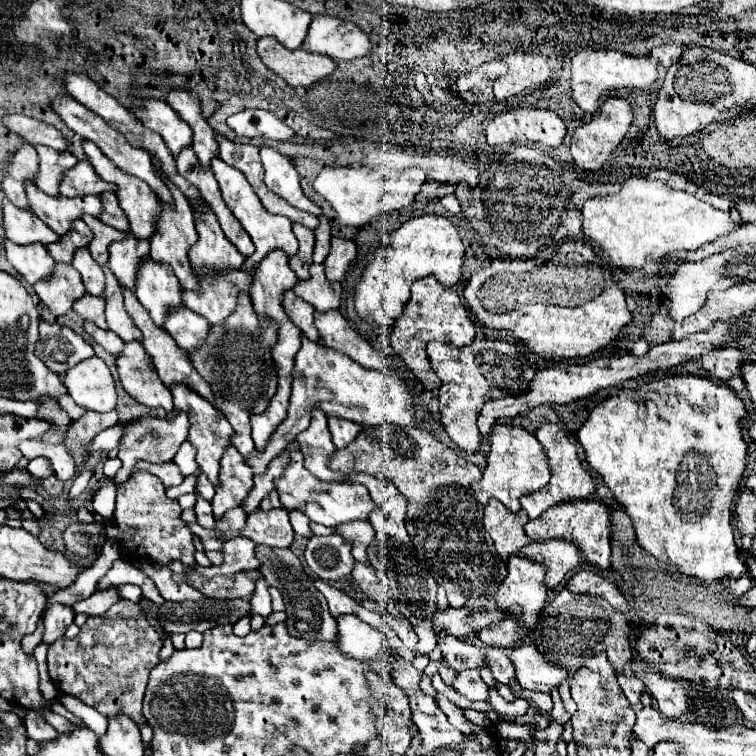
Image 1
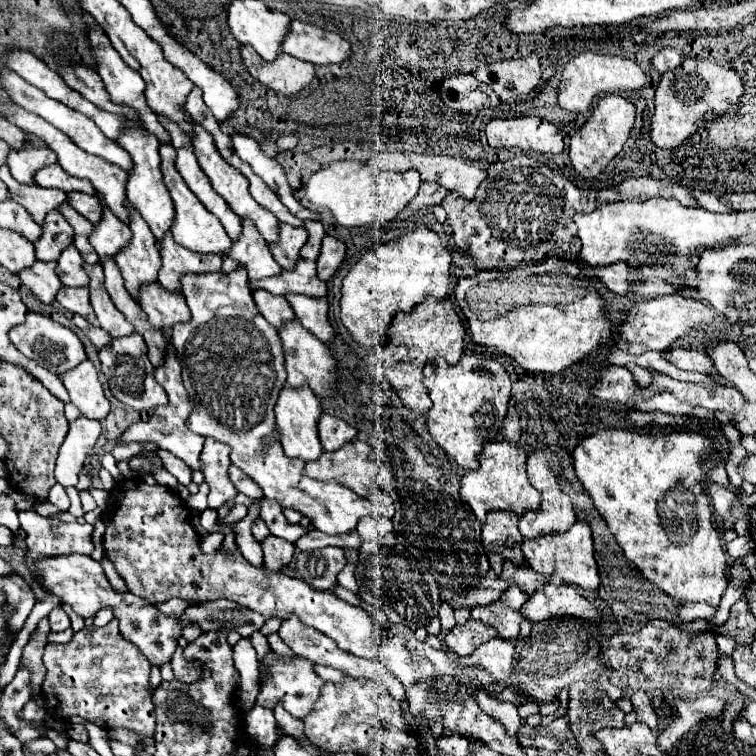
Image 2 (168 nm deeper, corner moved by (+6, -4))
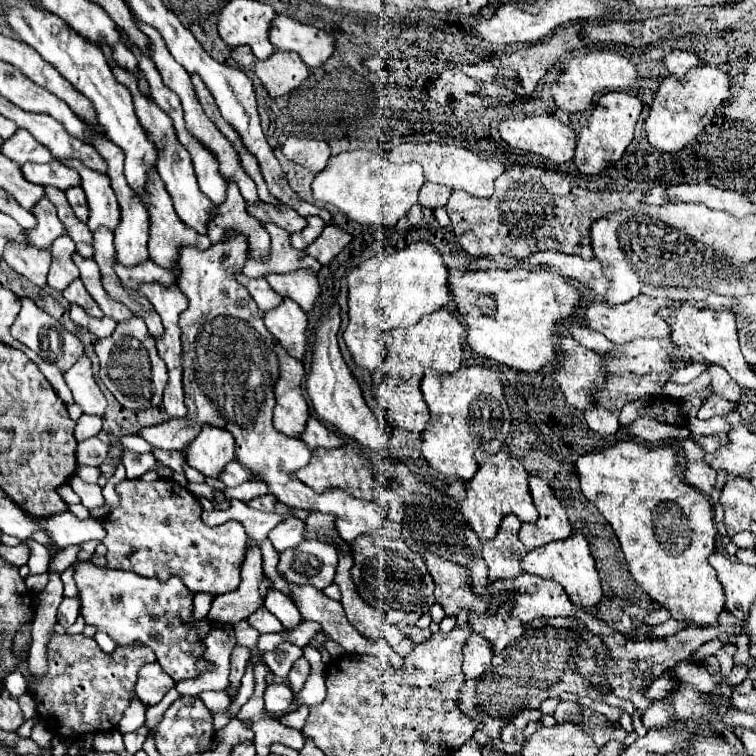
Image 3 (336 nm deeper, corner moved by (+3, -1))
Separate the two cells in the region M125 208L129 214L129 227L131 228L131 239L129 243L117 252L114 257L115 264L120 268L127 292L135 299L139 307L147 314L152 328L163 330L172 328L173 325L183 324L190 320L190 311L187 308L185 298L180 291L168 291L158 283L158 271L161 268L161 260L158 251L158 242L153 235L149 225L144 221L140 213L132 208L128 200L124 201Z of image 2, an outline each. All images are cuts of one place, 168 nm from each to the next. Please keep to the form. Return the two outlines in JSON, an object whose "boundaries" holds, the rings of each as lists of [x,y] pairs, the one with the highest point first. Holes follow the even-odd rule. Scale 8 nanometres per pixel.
{"boundaries":[[[[128,200],[124,205],[129,214],[128,225],[132,235],[129,243],[117,252],[114,261],[120,268],[127,292],[137,299],[142,285],[158,282],[161,260],[158,242],[147,222]]],[[[158,282],[139,288],[136,303],[147,314],[152,328],[163,330],[190,320],[190,311],[180,291],[168,291]]]]}

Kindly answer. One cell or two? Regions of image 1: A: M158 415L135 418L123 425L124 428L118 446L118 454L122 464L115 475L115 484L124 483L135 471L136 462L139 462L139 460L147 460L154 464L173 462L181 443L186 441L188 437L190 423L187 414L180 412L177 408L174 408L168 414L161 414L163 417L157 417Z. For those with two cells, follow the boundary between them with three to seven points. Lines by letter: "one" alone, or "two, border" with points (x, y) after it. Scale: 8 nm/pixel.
A: one

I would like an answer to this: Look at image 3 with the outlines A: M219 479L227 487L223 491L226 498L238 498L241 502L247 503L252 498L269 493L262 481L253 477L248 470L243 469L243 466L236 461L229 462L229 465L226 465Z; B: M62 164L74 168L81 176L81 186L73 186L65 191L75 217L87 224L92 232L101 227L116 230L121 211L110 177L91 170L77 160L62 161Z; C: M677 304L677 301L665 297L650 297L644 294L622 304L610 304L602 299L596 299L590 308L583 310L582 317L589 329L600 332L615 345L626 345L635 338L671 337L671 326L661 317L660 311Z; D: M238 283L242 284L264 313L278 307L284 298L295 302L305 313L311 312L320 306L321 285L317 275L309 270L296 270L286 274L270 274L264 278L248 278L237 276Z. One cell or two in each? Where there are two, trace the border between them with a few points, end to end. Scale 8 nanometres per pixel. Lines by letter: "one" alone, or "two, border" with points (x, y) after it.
A: two, border (253, 477), (242, 484), (227, 488)
B: two, border (81, 186), (89, 210), (85, 223)
C: one
D: two, border (266, 279), (267, 283), (283, 298)

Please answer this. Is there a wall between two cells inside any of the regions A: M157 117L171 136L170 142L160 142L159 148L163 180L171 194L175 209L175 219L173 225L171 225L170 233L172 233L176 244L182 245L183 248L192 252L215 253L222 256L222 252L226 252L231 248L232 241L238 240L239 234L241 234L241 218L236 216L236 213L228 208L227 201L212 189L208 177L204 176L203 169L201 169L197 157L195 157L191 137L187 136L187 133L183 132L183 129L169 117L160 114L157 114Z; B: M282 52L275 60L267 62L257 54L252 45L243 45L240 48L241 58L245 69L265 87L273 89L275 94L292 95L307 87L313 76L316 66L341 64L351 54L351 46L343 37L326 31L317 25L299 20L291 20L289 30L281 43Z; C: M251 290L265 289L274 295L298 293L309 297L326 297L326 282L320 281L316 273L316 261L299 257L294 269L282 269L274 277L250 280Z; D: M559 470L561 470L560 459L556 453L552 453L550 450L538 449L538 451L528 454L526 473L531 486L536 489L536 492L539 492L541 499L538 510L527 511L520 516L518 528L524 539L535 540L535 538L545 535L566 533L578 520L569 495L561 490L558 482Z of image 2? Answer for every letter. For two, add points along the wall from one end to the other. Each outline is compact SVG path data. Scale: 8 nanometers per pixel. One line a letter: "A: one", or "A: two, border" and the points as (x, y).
A: two, border (170, 141), (175, 150), (176, 170), (187, 187), (218, 219), (232, 240)
B: two, border (281, 52), (286, 52), (301, 60), (308, 61), (315, 66)
C: one
D: one

